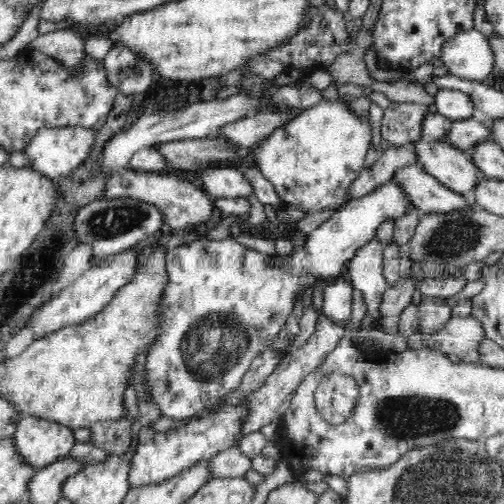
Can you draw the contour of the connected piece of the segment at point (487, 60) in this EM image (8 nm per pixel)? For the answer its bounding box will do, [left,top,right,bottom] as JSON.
[440,28,495,80]

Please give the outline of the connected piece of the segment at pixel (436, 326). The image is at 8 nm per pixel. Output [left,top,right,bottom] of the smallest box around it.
[415,294,453,336]

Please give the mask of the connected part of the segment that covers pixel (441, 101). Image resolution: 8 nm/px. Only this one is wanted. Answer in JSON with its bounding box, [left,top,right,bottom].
[434,89,476,121]

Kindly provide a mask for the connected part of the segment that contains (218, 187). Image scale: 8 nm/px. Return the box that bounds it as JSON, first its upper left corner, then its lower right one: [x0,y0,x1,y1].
[202,168,255,199]

